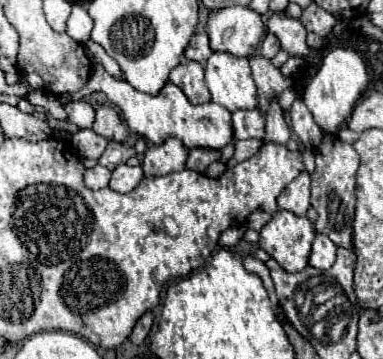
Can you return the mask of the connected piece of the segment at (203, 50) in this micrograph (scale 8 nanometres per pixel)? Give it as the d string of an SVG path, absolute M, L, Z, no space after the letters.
M197 33L193 35L189 47L185 49L185 57L187 59L193 59L193 61L199 61L199 63L205 63L211 55L211 47L209 47L209 37L207 33Z

